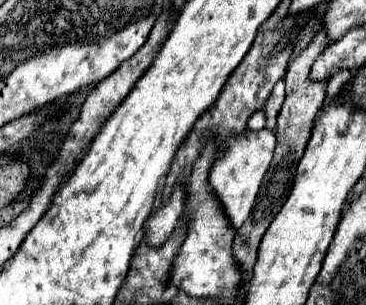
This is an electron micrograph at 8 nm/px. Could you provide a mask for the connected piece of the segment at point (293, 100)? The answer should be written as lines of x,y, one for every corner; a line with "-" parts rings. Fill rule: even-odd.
319,31
311,41
309,45
291,61
289,69
287,69
287,75
285,75
285,83
287,83
287,95
285,95
285,103
279,111
279,117
277,117
277,147
275,147
275,157
271,161
271,167
267,171
267,175
263,177
263,185
259,189
259,195
257,195
257,201
255,201
255,207
251,211
251,217
253,219
247,219
241,229
237,231
237,237
235,237
235,243
233,243
233,255
235,259
239,261
239,265
243,267
245,271
245,279
251,277
253,273
253,265
257,261
257,249
259,249
259,243
261,243
261,237
263,233
267,231
267,227
271,225
271,221
275,219
275,215
279,213
279,209
283,207
285,199
289,197
289,191
293,187
293,179
295,179
295,169
297,169
297,163
301,161
303,157
303,151
309,143
309,137
311,137
311,129
313,129
313,119
315,115
319,113
321,105
323,105
323,99
325,99
325,87
327,87
327,79
323,81
313,81
309,79
309,71
311,71
311,65
315,63
315,59
319,57
319,53
329,45
329,39
327,39
327,33
325,31

